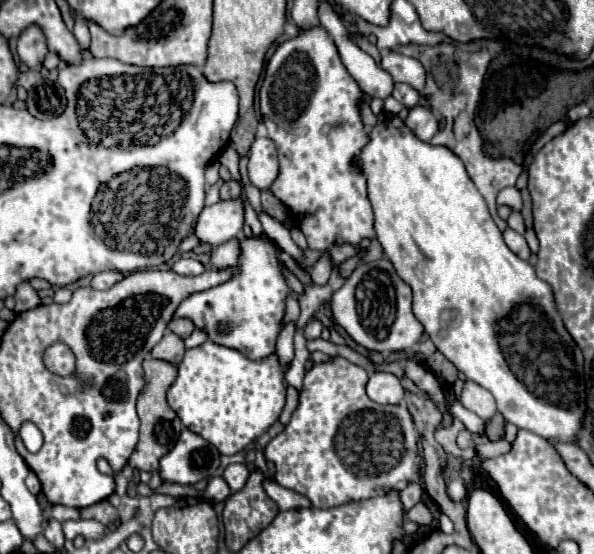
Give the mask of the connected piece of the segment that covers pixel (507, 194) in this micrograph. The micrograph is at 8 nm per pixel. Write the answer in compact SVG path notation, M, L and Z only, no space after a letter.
M508 187L499 192L497 196L497 205L508 205L516 211L521 211L523 200L520 191L516 187Z

